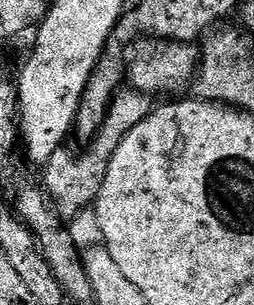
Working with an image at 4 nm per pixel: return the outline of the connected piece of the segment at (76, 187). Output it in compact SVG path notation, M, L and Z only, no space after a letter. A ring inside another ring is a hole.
M121 88L117 90L112 102L108 105L104 119L96 133L92 135L88 146L81 154L71 154L67 148L55 150L42 164L44 170L44 183L42 189L48 196L48 201L56 209L61 219L71 220L81 210L91 207L96 201L96 196L102 186L102 180L106 180L106 168L110 168L110 160L122 144L122 140L146 116L154 109L153 99L143 90L135 88Z

